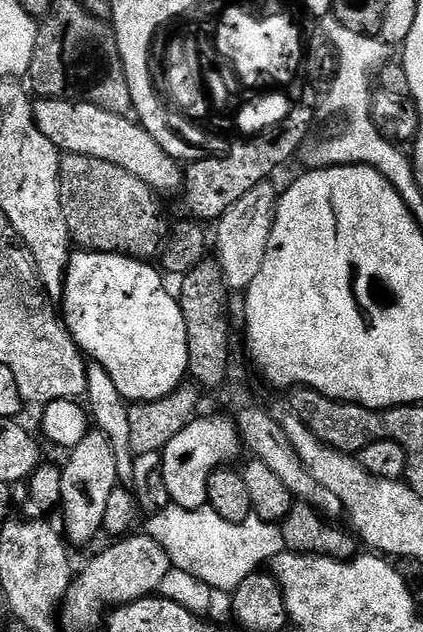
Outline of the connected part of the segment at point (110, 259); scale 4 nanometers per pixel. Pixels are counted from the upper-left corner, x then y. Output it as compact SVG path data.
M70 252L59 298L63 324L74 343L86 358L102 365L119 395L129 403L163 399L180 387L189 371L189 336L181 302L161 286L162 274L156 268L141 269L141 265L138 258L118 253Z

